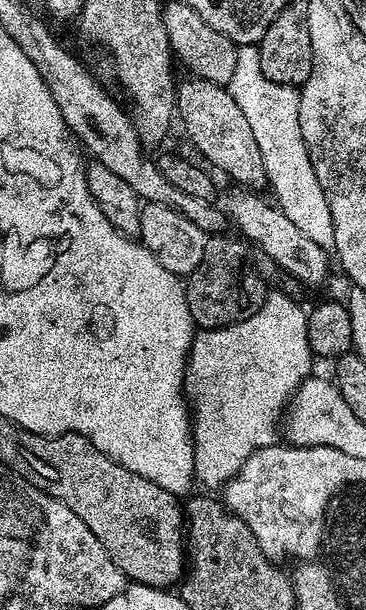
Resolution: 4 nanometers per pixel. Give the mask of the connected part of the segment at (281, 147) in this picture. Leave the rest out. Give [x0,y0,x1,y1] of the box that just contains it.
[225,44,334,250]

